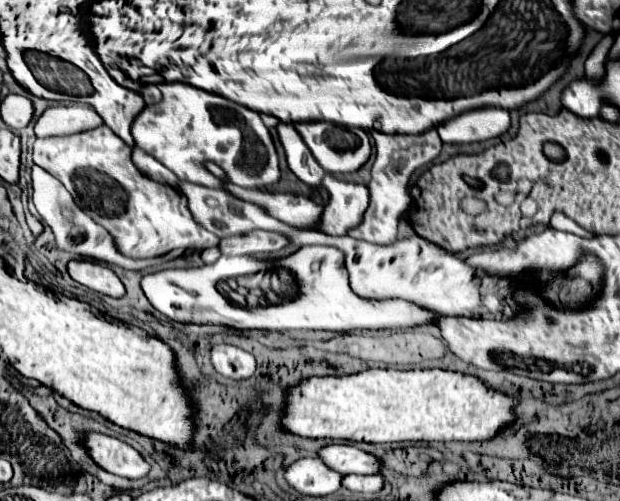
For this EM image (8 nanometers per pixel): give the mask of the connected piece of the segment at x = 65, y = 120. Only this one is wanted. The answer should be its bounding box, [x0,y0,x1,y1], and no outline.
[34,104,104,138]

